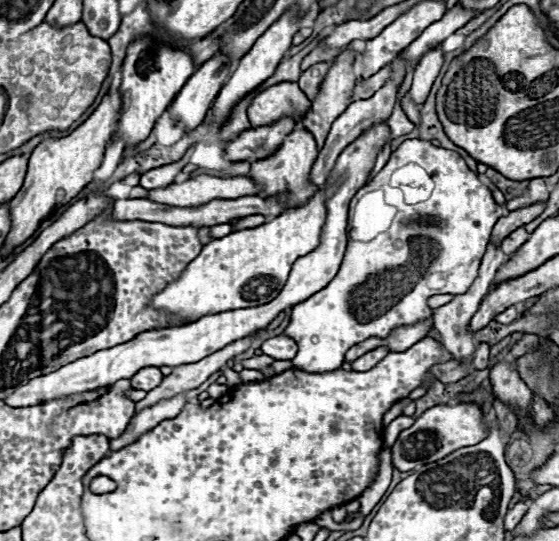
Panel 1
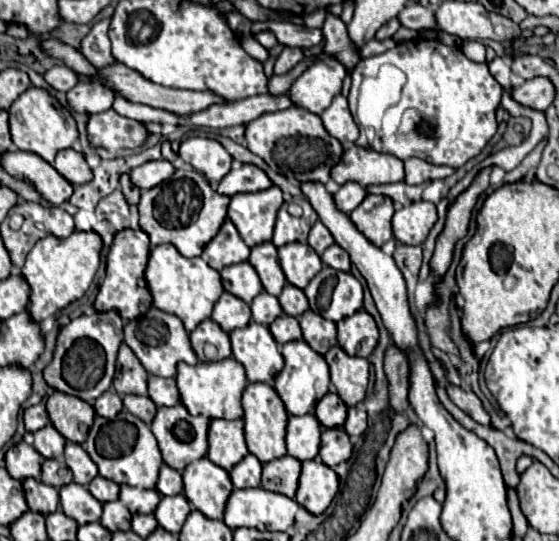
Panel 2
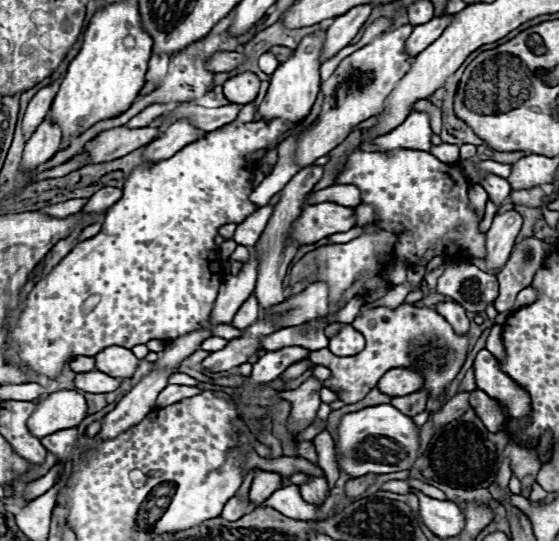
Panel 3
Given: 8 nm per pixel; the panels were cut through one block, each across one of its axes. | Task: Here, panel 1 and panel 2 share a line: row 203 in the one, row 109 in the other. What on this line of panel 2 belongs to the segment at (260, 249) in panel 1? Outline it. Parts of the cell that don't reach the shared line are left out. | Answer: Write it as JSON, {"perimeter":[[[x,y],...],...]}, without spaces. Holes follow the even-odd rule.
{"perimeter":[[[324,56],[312,64],[290,88],[290,96],[296,106],[302,106],[314,114],[322,114],[342,90],[346,68],[330,56]]]}

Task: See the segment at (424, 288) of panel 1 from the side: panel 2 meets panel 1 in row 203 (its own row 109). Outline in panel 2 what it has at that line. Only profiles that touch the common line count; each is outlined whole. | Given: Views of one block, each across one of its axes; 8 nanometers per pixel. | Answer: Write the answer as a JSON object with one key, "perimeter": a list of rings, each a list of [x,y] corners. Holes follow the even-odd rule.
{"perimeter":[[[416,38],[410,42],[402,42],[386,50],[384,54],[362,58],[356,64],[356,68],[352,70],[352,90],[348,96],[348,102],[354,114],[358,106],[358,94],[360,94],[362,80],[366,76],[376,76],[382,64],[398,66],[406,74],[400,112],[408,106],[414,106],[418,110],[424,110],[424,120],[420,122],[416,134],[408,138],[402,138],[398,134],[398,120],[394,120],[390,132],[380,134],[378,144],[374,140],[374,144],[362,144],[362,146],[368,146],[376,152],[394,154],[400,160],[416,156],[430,164],[460,168],[470,158],[480,154],[486,142],[494,136],[496,126],[498,126],[494,112],[500,104],[502,86],[494,82],[494,76],[488,72],[488,64],[476,64],[470,58],[466,58],[460,48],[450,46],[448,50],[438,40]]]}

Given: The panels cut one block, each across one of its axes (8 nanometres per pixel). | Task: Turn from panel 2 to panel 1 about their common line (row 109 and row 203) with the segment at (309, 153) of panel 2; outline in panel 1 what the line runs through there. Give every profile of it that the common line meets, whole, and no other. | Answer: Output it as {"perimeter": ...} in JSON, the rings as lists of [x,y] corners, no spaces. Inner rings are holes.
{"perimeter":[[[298,126],[284,138],[282,146],[276,152],[272,152],[270,156],[266,156],[262,160],[252,162],[250,176],[254,176],[254,180],[258,180],[264,188],[260,192],[260,196],[274,196],[274,192],[292,190],[286,208],[292,208],[294,204],[306,204],[306,200],[310,200],[310,196],[314,196],[314,192],[318,190],[316,186],[306,184],[310,168],[312,168],[316,156],[318,156],[318,150],[316,150],[316,142],[314,142],[312,134],[304,126]]]}

